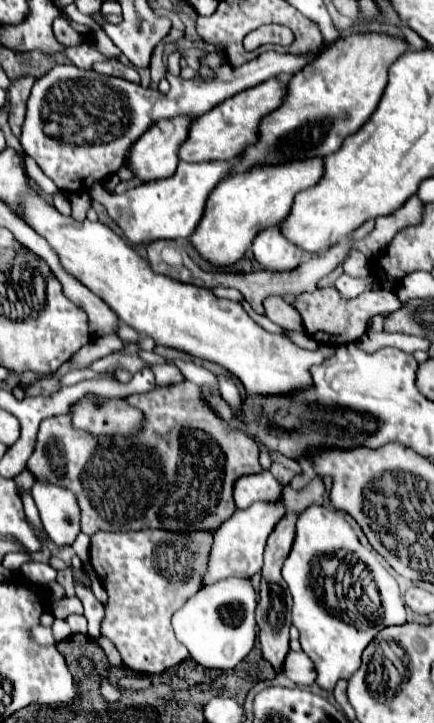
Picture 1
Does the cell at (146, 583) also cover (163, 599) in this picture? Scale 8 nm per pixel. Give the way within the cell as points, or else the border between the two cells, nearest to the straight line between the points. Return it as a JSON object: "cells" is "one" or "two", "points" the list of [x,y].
{"cells":"one","points":[[156,589]]}

